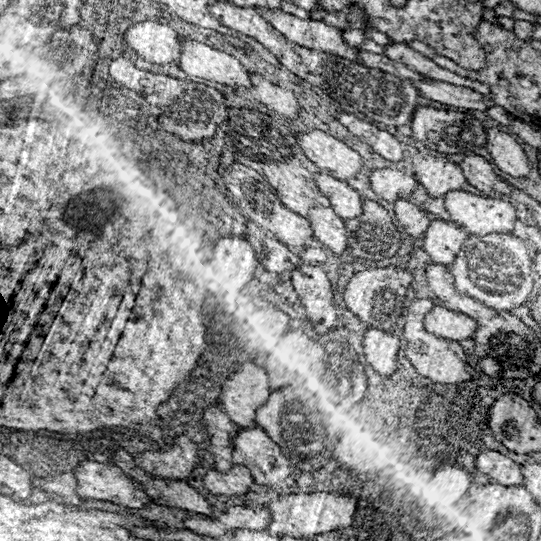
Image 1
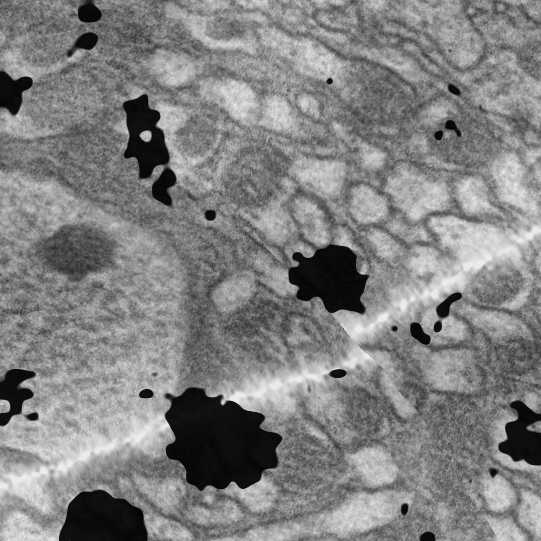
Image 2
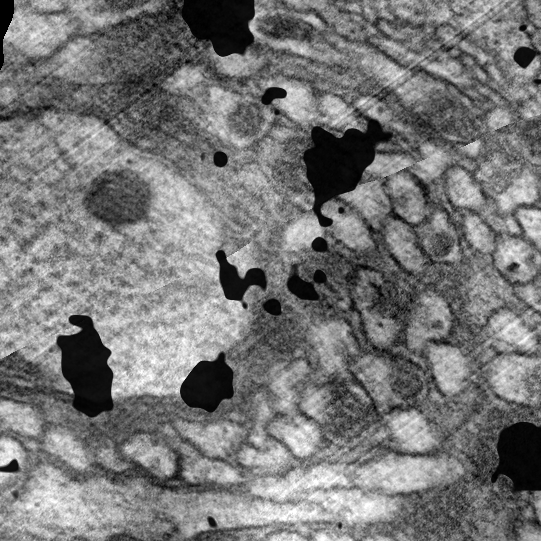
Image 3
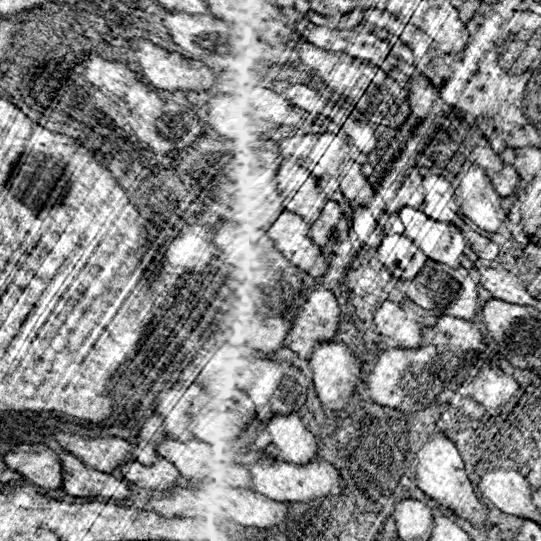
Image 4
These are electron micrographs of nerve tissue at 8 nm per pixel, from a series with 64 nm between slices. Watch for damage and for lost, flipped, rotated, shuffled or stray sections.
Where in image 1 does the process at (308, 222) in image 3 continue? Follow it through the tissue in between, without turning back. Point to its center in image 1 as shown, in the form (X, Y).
(236, 263)

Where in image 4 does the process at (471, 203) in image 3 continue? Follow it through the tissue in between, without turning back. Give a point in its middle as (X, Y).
(356, 189)

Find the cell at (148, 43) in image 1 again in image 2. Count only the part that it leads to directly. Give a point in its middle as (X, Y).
(174, 68)

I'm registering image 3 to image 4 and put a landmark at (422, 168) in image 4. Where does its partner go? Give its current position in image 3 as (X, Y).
(540, 166)

